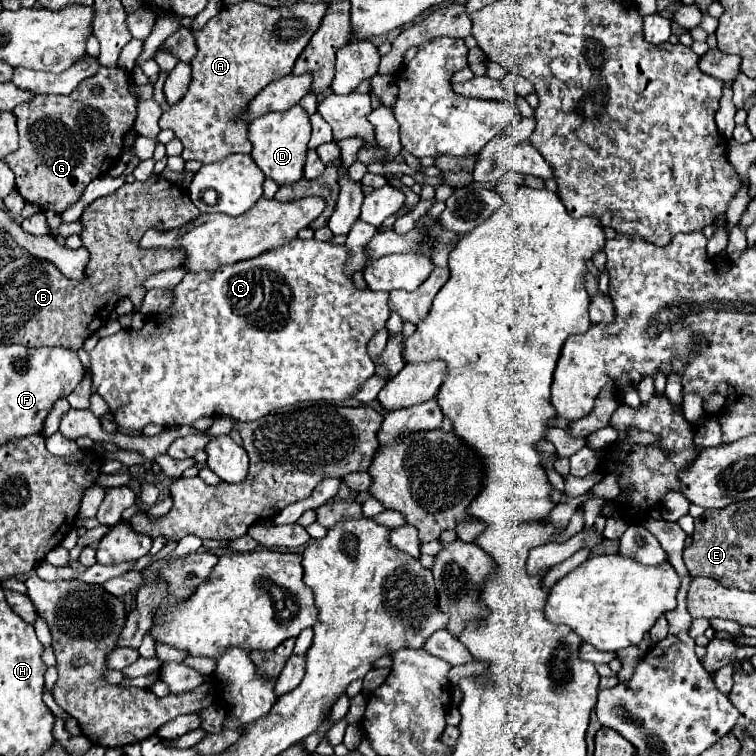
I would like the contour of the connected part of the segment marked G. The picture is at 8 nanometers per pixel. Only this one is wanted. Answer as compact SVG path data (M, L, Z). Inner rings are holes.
M102 67L96 75L84 79L70 95L36 95L30 103L24 103L14 109L18 119L18 133L20 133L20 147L12 155L4 159L4 163L16 175L16 189L18 193L30 201L38 203L44 211L62 213L72 203L80 199L86 185L104 175L120 157L122 153L122 139L136 119L136 97L130 95L130 75L118 67ZM92 87L102 87L100 95L92 95Z

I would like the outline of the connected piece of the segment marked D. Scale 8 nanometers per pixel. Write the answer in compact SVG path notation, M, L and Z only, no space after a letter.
M294 105L288 111L266 113L262 117L252 119L248 125L248 137L252 143L250 155L266 177L272 177L278 185L294 183L302 177L304 157L310 141L310 121L308 121L308 113L300 105Z

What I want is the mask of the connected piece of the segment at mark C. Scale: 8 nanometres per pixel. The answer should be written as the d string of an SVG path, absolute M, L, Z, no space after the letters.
M290 239L282 247L264 251L258 257L244 259L232 265L222 265L220 269L212 273L186 273L182 281L172 287L172 305L158 315L150 315L144 321L144 327L138 331L122 329L116 335L104 337L98 341L98 345L90 351L90 375L92 385L96 393L108 403L110 413L114 415L114 421L122 433L134 433L142 431L146 425L162 425L162 427L174 427L174 425L194 425L200 417L210 415L232 415L238 421L254 421L268 413L276 413L279 410L288 409L297 403L326 401L340 403L342 399L348 399L356 393L358 385L374 375L374 361L370 359L366 351L368 339L380 331L380 327L386 325L386 319L390 315L390 309L386 305L388 293L384 291L370 291L370 289L356 289L350 279L342 275L342 267L346 261L346 247L344 245L332 245L316 239Z

